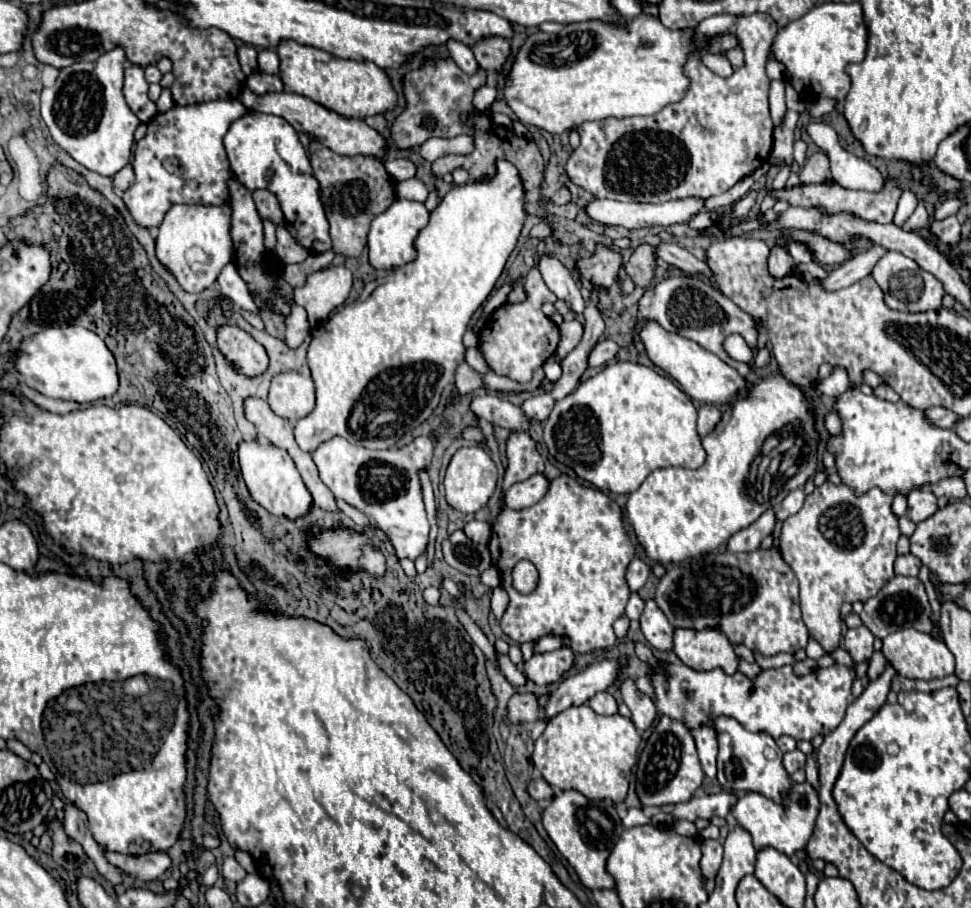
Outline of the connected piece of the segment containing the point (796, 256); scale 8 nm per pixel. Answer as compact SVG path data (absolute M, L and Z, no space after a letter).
M792 241L790 247L788 247L788 251L790 251L790 255L792 255L792 259L794 259L796 263L810 263L810 261L812 261L810 251L808 251L806 245L802 245L802 243Z

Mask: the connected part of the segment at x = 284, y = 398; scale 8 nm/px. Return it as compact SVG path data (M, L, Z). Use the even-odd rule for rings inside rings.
M294 371L276 375L270 383L268 405L276 415L292 423L306 417L314 409L312 379Z

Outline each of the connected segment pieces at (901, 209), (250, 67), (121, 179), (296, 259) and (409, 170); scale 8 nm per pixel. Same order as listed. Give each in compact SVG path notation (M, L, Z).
M910 191L910 193L902 193L902 197L900 197L900 201L898 201L898 209L896 209L894 221L892 221L896 227L902 227L904 221L912 215L914 203L916 203L916 197L914 197L912 191Z
M240 45L238 47L238 57L240 57L240 65L242 65L242 71L246 75L250 75L252 71L258 69L258 51L252 47L252 45Z
M128 163L126 167L122 167L116 175L114 175L114 187L120 189L120 191L126 191L134 181L134 171L132 171L132 165Z
M284 225L276 227L276 257L282 263L302 263L308 257L308 251L302 249L294 237L290 237L290 233L284 229Z
M394 159L394 161L386 161L384 165L394 179L412 179L416 175L416 165L408 159Z

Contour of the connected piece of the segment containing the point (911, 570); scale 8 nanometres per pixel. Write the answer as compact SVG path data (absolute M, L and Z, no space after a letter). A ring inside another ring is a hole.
M912 553L898 557L896 563L894 563L896 575L906 575L906 577L918 577L920 567L922 567L922 563L920 563L918 557L914 557Z

